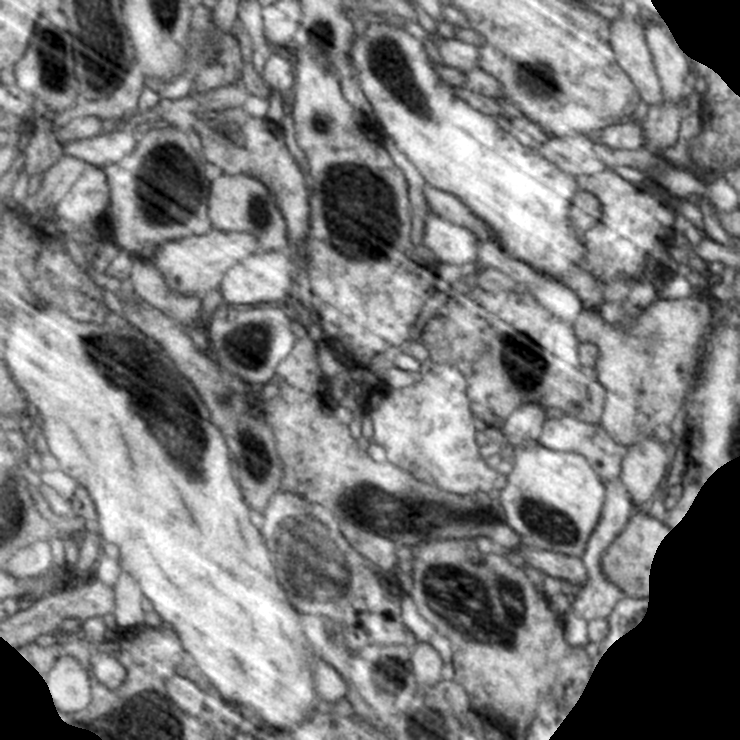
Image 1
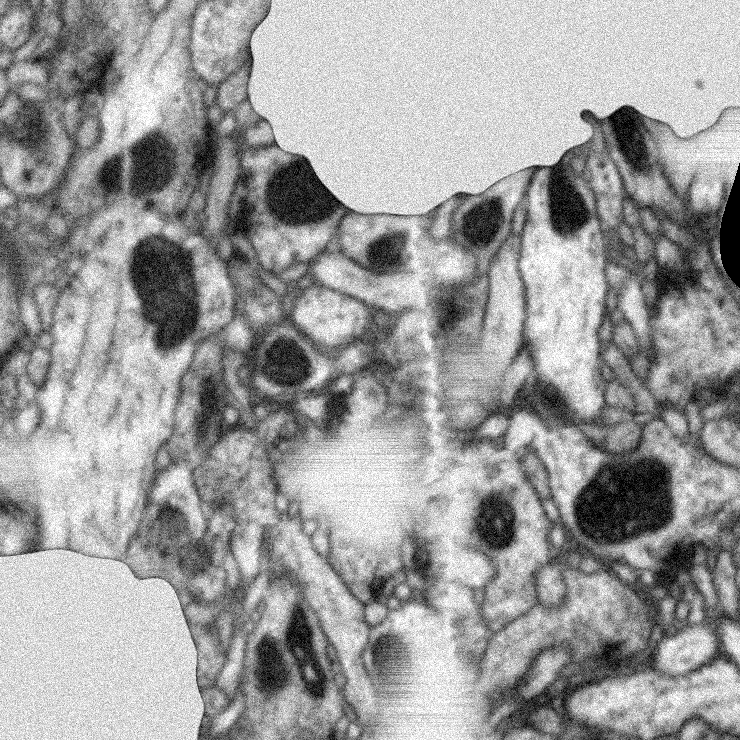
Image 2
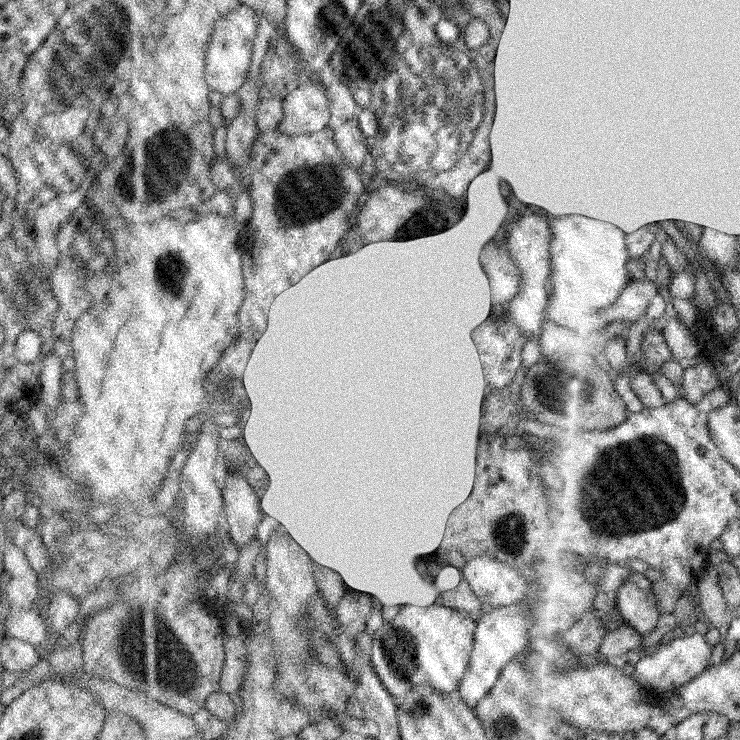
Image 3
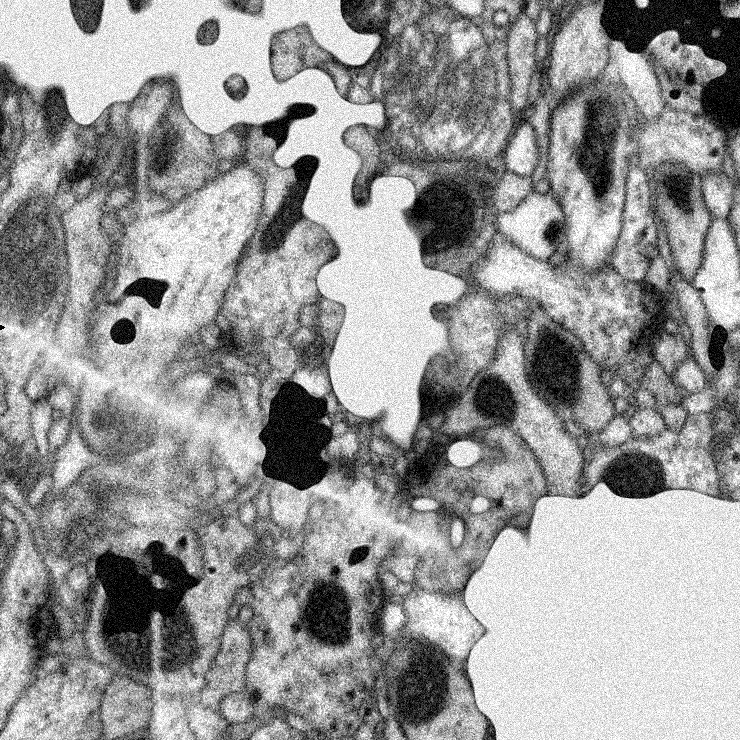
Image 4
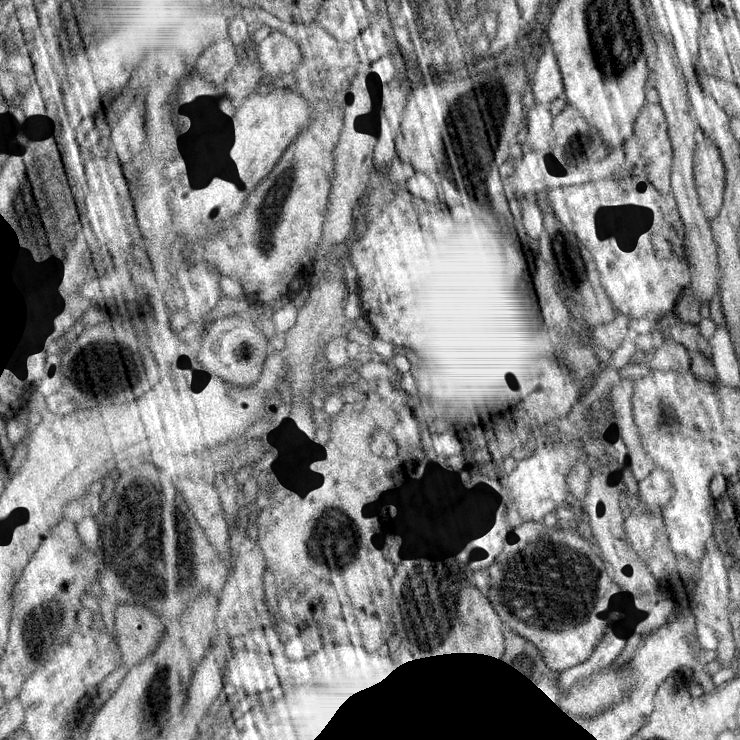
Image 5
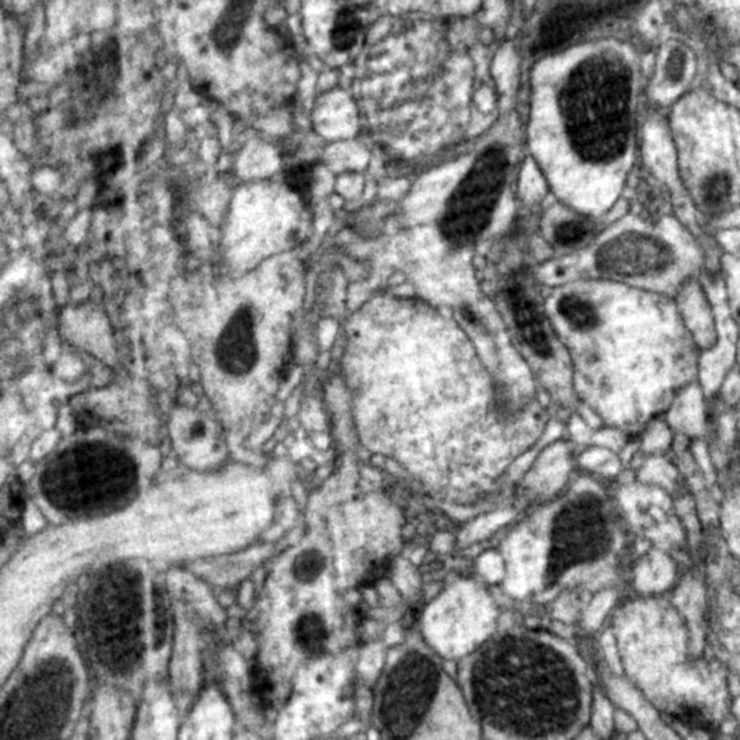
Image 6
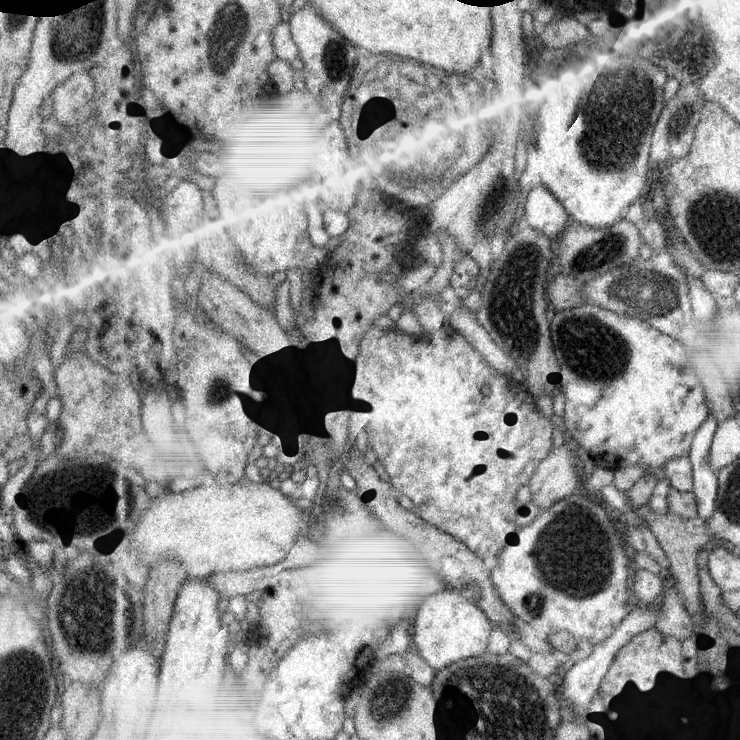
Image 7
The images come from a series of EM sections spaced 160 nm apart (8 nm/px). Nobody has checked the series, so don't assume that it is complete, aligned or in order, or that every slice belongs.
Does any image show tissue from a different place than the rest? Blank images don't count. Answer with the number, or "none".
none

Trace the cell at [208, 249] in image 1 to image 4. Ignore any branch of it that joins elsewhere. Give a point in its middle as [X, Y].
[617, 318]

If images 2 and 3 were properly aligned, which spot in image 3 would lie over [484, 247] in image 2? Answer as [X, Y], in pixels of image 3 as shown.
[501, 254]

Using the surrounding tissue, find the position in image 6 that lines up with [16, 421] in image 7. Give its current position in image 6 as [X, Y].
[33, 409]

